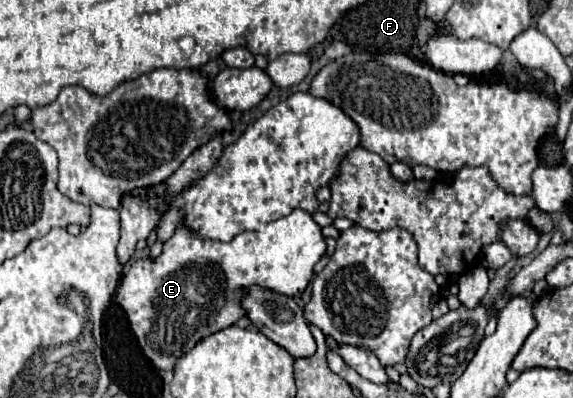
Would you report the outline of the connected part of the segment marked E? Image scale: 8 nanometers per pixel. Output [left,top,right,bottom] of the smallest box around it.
[116,210,326,370]

